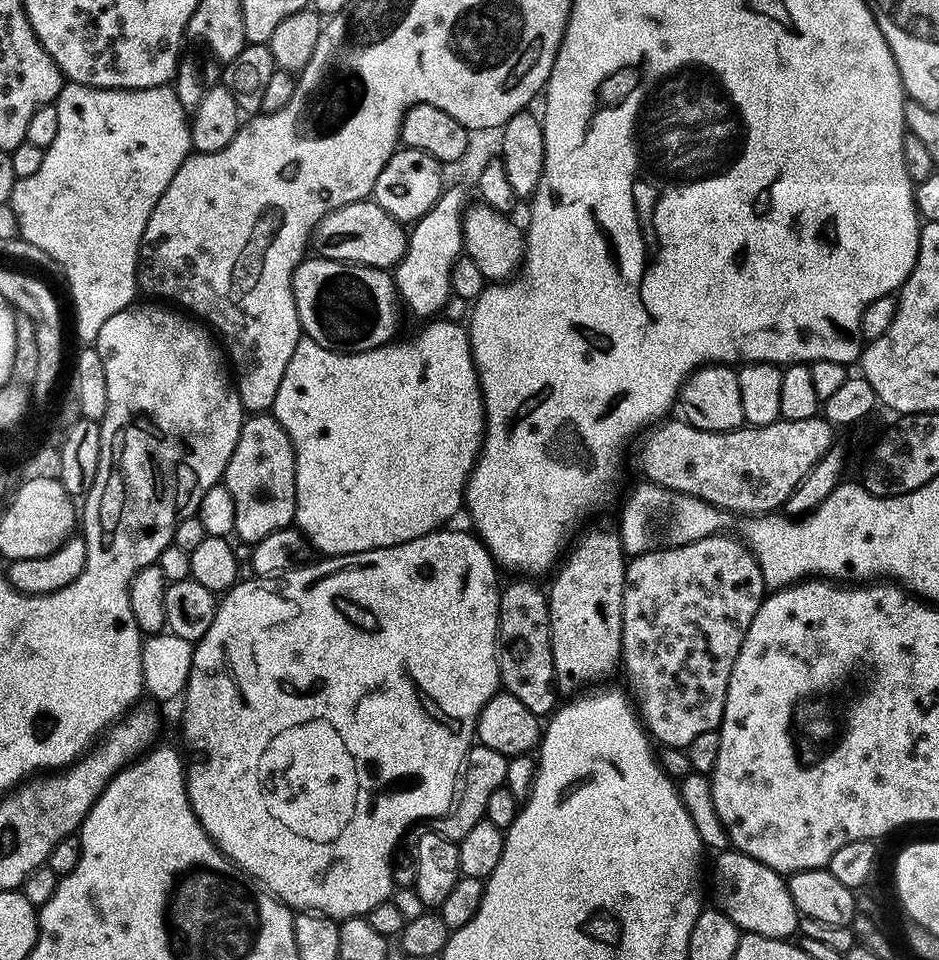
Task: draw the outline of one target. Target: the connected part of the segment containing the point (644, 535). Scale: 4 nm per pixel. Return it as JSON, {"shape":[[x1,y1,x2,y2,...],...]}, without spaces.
{"shape":[[643,482,632,492,632,498,625,504,620,514,618,535,624,547,625,557,641,556,657,543,656,516,668,519,668,536,673,545,689,544,707,536,715,536,721,531,721,509,699,500,696,496,686,496,679,492,669,492,651,482]]}

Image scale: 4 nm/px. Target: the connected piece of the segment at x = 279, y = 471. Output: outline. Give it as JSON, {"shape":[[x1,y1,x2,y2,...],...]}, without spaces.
{"shape":[[252,414,245,419,236,449,224,467,222,482,234,498,237,537,255,542,295,521,296,451,292,439,275,416]]}

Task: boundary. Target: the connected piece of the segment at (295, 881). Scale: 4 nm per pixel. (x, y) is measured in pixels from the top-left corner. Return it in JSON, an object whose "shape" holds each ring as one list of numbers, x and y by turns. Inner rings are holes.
{"shape":[[437,530,428,532,425,536,414,538,410,542,395,544,389,548,375,548,369,552,350,552,347,554,332,554,327,558,317,559,298,568,291,568,282,576,265,576,263,578,241,579,235,586,223,593,216,609,214,622,210,622,210,630,200,640,195,641,192,651,192,668,189,671,188,685,182,693,184,700,184,740,188,743,186,751,186,779,188,781,188,801,192,803,194,814,200,825,208,831,208,837,219,846,226,855,243,868,253,880,267,888,277,900,288,905,289,909,302,912,319,912,321,916,331,916,339,922,352,916,367,917,374,906,389,899,394,892,392,884,392,851,400,840,400,835,411,826,415,820,435,821,452,810,458,795,458,777,461,775,464,760,468,757,469,748,473,747,476,734,478,714,490,702,493,695,501,691,500,671,496,661,496,635,500,621,501,581,496,581,498,565,488,553,488,548,479,536,468,532,448,532],[232,676,236,679,236,688,240,692,228,692,232,688]]}

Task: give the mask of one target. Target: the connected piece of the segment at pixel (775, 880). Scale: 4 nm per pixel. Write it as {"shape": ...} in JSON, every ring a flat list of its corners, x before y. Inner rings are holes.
{"shape":[[720,850,715,853,715,856,716,861,712,864,711,900,715,908,722,914,726,914,726,918,730,918,730,922,734,922,734,926,738,926,741,933,753,932,759,936,774,938,775,940,788,940,797,935,801,915,794,906,794,898,790,898,788,883,781,873,754,858,750,858,745,852]]}

